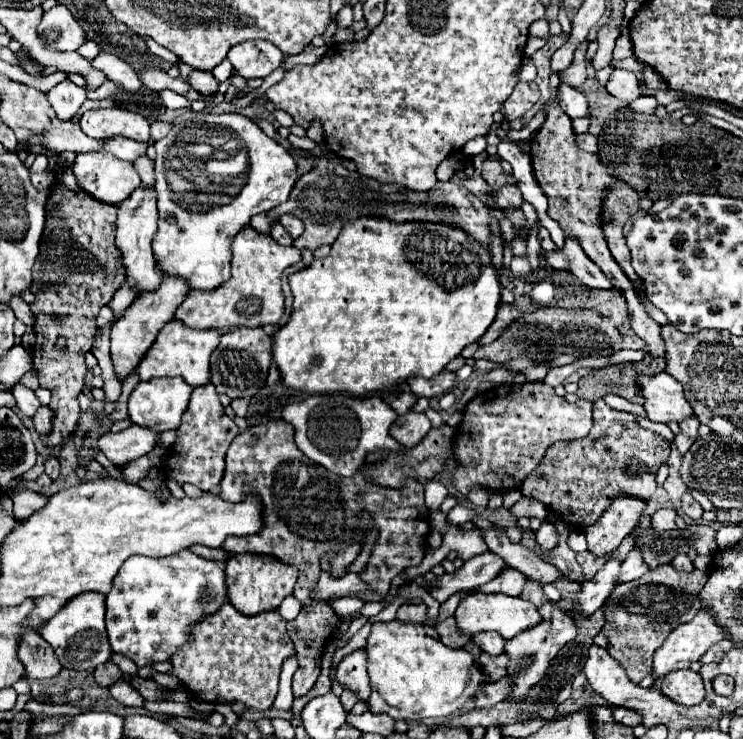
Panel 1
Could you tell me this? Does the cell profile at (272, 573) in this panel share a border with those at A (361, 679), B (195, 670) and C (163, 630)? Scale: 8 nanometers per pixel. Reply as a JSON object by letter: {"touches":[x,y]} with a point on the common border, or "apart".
{"A":"apart","B":{"touches":[248,614]},"C":{"touches":[226,582]}}

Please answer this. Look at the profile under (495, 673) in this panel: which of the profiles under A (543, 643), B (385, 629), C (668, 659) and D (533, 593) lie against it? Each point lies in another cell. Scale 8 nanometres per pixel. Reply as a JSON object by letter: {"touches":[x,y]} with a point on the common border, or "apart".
{"A":{"touches":[508,662]},"B":{"touches":[483,672]},"C":"apart","D":"apart"}

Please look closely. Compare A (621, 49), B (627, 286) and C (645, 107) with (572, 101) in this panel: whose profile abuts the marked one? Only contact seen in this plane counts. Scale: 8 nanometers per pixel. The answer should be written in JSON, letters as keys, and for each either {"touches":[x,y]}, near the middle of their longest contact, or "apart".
{"A":"apart","B":{"touches":[561,107]},"C":"apart"}

